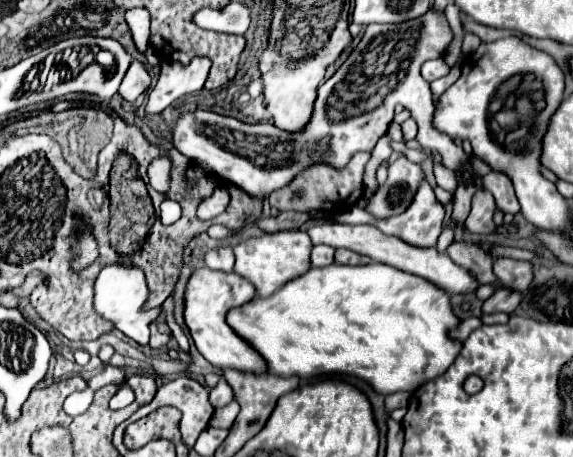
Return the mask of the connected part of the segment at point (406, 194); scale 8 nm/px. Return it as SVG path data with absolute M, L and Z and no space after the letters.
M405 156L391 162L387 166L387 172L387 182L377 190L367 206L367 210L379 218L395 216L407 210L417 192L417 186L421 186L421 182L425 180L421 166L413 164Z

